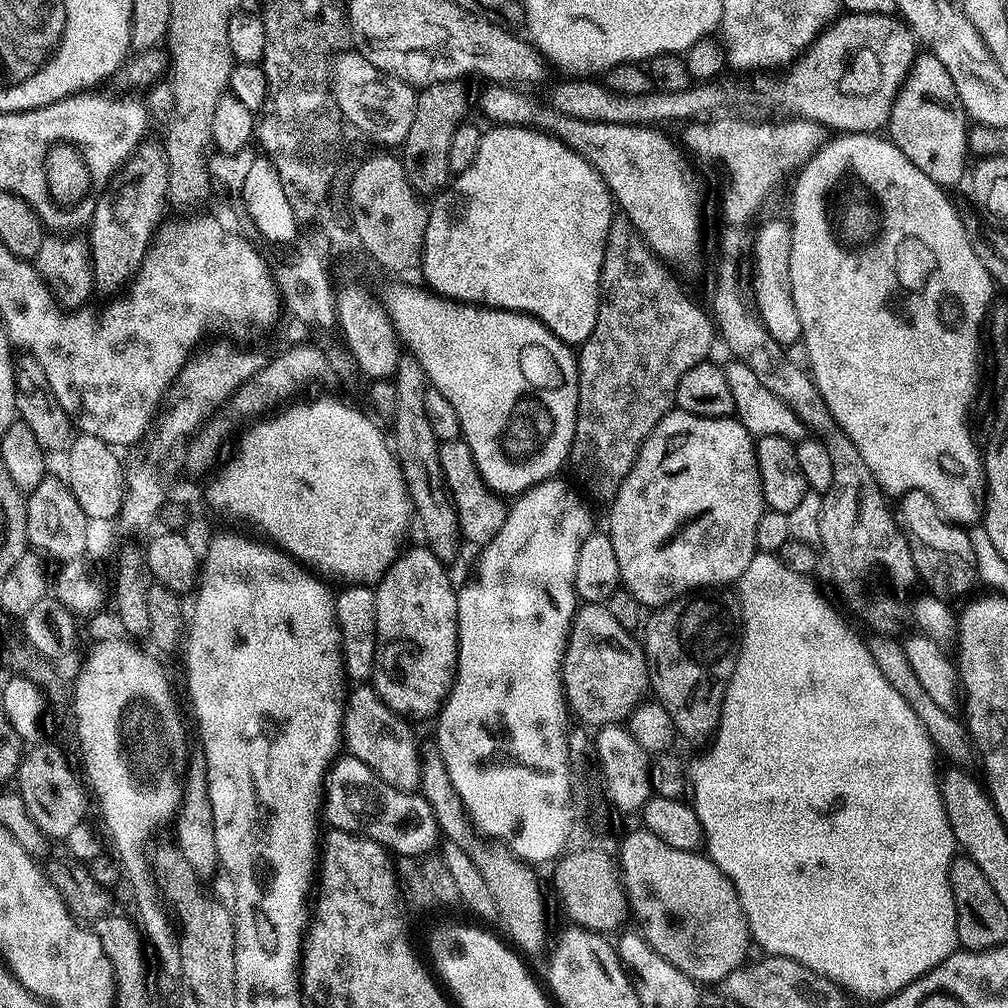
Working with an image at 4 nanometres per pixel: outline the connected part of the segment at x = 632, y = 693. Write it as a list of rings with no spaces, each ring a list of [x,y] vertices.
[[[581,603],[577,607],[576,614],[572,617],[572,629],[568,631],[568,645],[564,647],[562,679],[568,705],[584,726],[603,726],[627,721],[636,705],[645,699],[650,688],[648,659],[644,657],[641,641],[633,633],[627,632],[604,604]]]

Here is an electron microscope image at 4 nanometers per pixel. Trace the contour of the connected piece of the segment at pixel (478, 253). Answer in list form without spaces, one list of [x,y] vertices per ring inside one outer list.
[[[492,126],[489,129],[484,132],[474,162],[470,162],[470,166],[466,166],[466,170],[458,173],[448,187],[431,201],[424,239],[422,273],[424,272],[425,282],[423,283],[435,295],[442,296],[446,300],[456,300],[461,304],[479,304],[486,308],[501,308],[507,312],[524,312],[527,316],[533,316],[543,322],[563,344],[579,346],[586,338],[590,338],[590,330],[594,330],[594,322],[598,318],[600,271],[604,265],[606,238],[614,215],[614,197],[608,191],[606,182],[598,174],[598,170],[594,170],[590,162],[582,159],[569,144],[564,144],[556,136],[537,132],[534,128]]]

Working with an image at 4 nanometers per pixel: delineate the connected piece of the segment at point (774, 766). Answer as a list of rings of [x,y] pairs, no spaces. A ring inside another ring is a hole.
[[[757,551],[756,556],[750,558],[750,566],[746,566],[746,570],[740,575],[738,595],[740,603],[744,605],[744,635],[740,642],[740,657],[734,666],[734,674],[730,678],[728,688],[724,691],[724,704],[720,707],[720,725],[717,726],[714,735],[711,737],[710,743],[712,745],[709,746],[708,752],[694,757],[692,761],[690,759],[687,761],[686,769],[690,785],[690,803],[693,810],[698,814],[698,822],[704,831],[702,844],[705,849],[708,847],[706,855],[709,860],[714,861],[718,866],[718,870],[722,870],[722,874],[726,874],[726,878],[732,880],[732,885],[738,894],[744,917],[748,923],[749,937],[754,941],[755,947],[757,944],[758,947],[765,948],[763,951],[770,956],[785,956],[791,960],[802,962],[810,970],[814,970],[818,974],[830,978],[836,984],[842,985],[843,988],[848,989],[849,993],[856,994],[858,992],[864,996],[887,998],[893,996],[898,990],[910,986],[910,982],[914,982],[919,976],[926,974],[934,966],[938,966],[950,953],[957,951],[959,945],[958,926],[955,924],[955,904],[948,875],[950,874],[953,859],[957,855],[958,845],[954,838],[954,830],[946,818],[946,810],[940,797],[938,767],[936,768],[938,752],[933,748],[932,739],[926,734],[918,714],[914,714],[914,710],[906,702],[906,698],[901,698],[898,695],[898,690],[892,692],[894,686],[888,688],[890,682],[884,684],[886,678],[880,680],[882,670],[876,672],[878,666],[872,668],[872,664],[868,664],[868,660],[848,660],[848,656],[856,656],[856,648],[852,648],[852,644],[848,644],[848,648],[844,648],[844,660],[832,660],[832,668],[828,668],[828,664],[824,664],[824,680],[828,680],[828,684],[824,684],[824,692],[820,692],[820,688],[816,688],[816,680],[820,680],[820,676],[816,676],[816,656],[820,656],[820,652],[816,652],[816,648],[820,648],[820,644],[816,644],[816,640],[820,640],[820,628],[816,628],[816,624],[840,624],[844,616],[839,611],[835,612],[820,597],[819,590],[811,584],[812,582],[809,577],[798,574],[786,567],[780,561],[779,555],[761,551]],[[832,672],[836,672],[836,676],[844,676],[844,672],[848,672],[848,676],[852,676],[852,672],[864,672],[864,676],[872,676],[872,680],[868,680],[868,684],[852,684],[852,680],[848,680],[848,676],[844,676],[844,680],[840,680],[840,684],[836,684],[836,680],[832,680]]]

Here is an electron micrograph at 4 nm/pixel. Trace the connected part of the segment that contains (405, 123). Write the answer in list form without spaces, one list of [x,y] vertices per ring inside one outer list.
[[[349,50],[340,53],[334,60],[334,71],[332,74],[332,95],[336,98],[336,105],[340,107],[340,113],[344,116],[349,125],[352,124],[364,136],[369,136],[372,140],[377,140],[380,144],[403,145],[406,134],[410,134],[410,126],[414,123],[416,113],[417,89],[413,85],[404,83],[396,76],[386,74],[378,70],[359,51]]]

